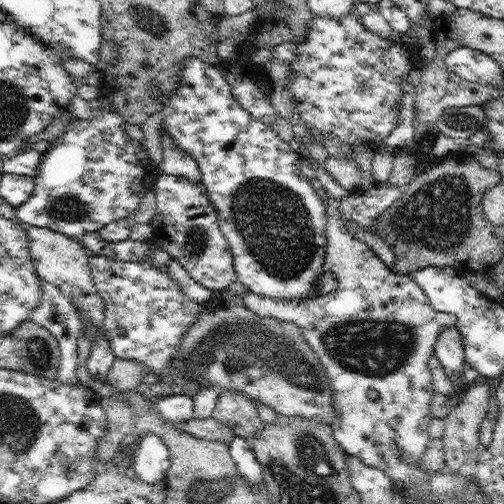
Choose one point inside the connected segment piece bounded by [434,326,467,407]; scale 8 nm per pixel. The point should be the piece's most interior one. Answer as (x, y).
(449, 350)

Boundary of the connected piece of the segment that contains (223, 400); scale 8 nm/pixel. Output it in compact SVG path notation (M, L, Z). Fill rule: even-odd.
M237 390L219 393L212 417L228 426L235 436L251 439L264 429L257 406Z

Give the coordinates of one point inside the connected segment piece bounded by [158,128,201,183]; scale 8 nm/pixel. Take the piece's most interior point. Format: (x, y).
(176, 161)

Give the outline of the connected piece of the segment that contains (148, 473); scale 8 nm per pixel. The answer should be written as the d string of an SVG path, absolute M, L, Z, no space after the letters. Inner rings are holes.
M153 433L146 434L140 443L132 448L132 457L134 473L151 486L162 480L170 467L169 449L164 441Z

